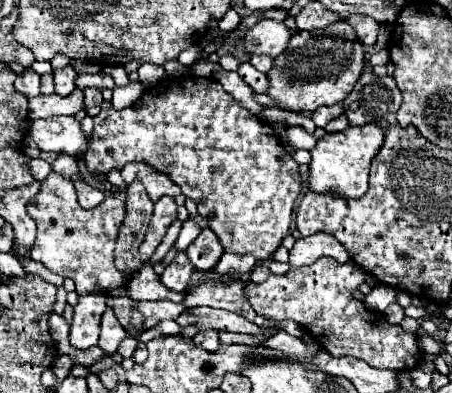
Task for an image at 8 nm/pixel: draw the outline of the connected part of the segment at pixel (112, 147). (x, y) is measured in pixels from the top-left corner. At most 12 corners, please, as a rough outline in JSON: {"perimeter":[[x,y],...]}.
{"perimeter":[[213,78],[95,116],[87,168],[167,174],[225,252],[269,260],[299,164]]}

